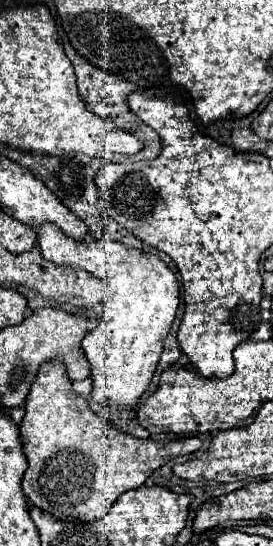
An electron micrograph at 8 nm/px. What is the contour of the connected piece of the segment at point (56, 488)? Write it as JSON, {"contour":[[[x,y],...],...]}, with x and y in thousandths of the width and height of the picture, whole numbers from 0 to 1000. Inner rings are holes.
{"contour":[[[183,659],[147,670],[139,689],[95,729],[95,762],[73,777],[73,791],[88,802],[88,832],[103,839],[103,861],[81,875],[81,894],[110,923],[147,927],[154,934],[198,941],[220,952],[300,952],[300,956],[366,952],[454,897],[520,890],[564,861],[601,853],[645,832],[681,828],[689,835],[740,817],[740,806],[725,802],[645,802],[593,813],[440,791],[396,769],[359,762],[322,744],[308,725],[271,718],[264,700],[249,700],[249,685],[227,659]]]}

